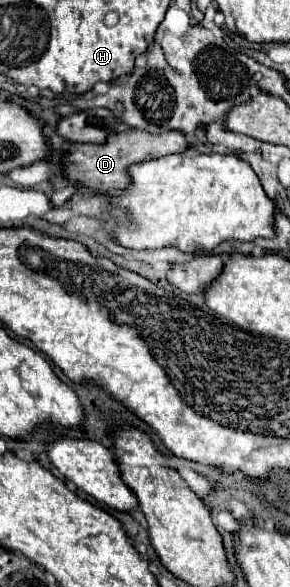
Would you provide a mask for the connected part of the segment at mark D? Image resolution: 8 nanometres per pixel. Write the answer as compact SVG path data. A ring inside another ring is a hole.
M120 130L116 134L110 134L106 144L76 144L68 158L66 158L66 174L70 180L90 188L90 190L102 190L102 192L120 192L130 186L130 174L128 168L132 164L154 160L166 154L186 152L188 140L178 130L168 130L162 134L150 134L142 130Z

